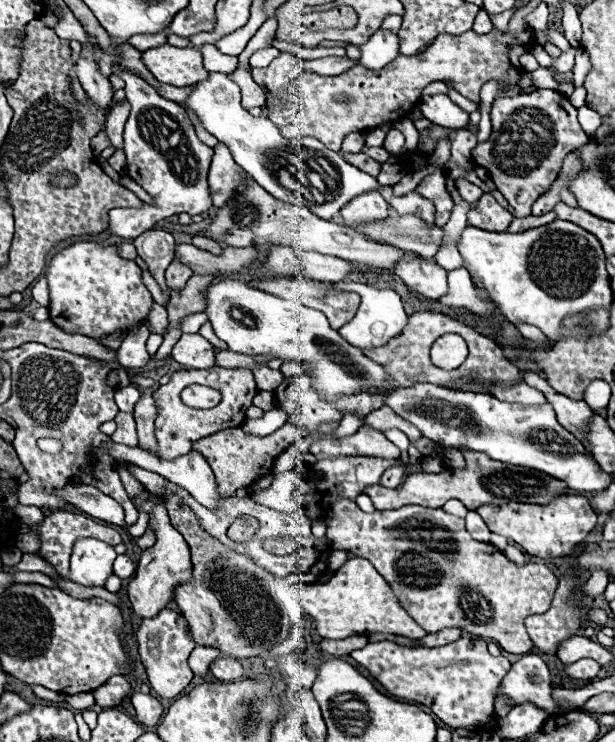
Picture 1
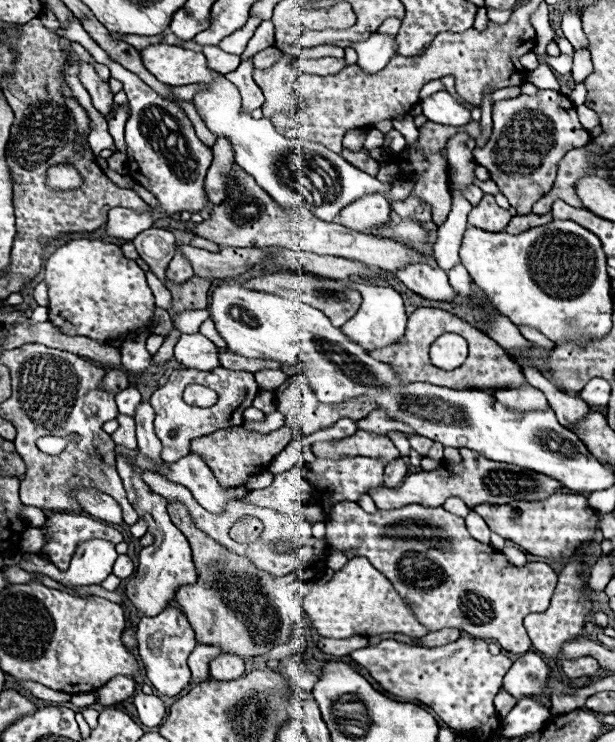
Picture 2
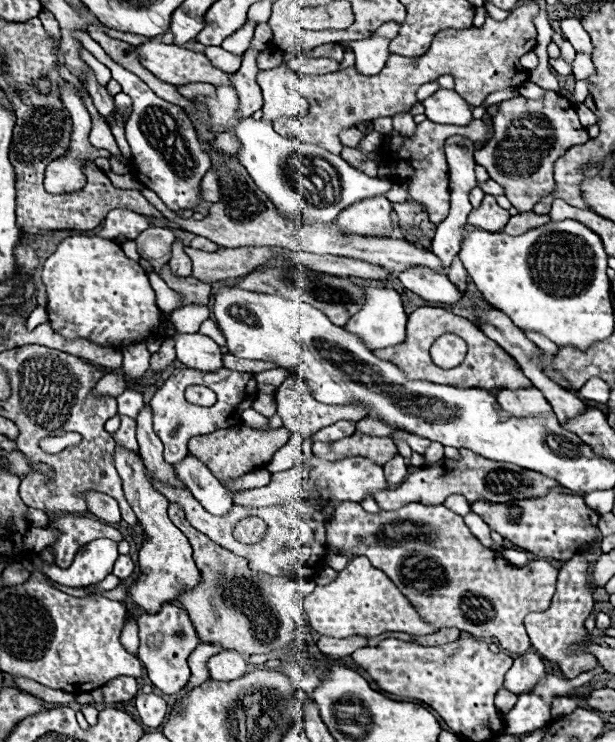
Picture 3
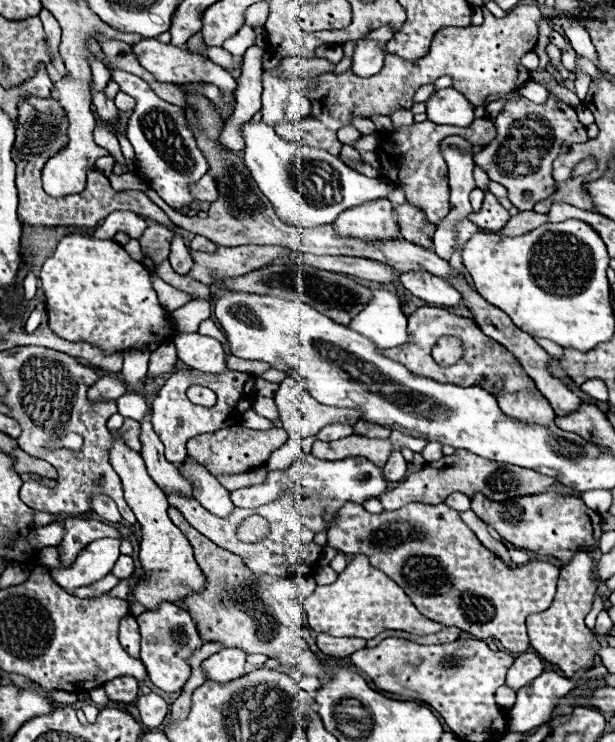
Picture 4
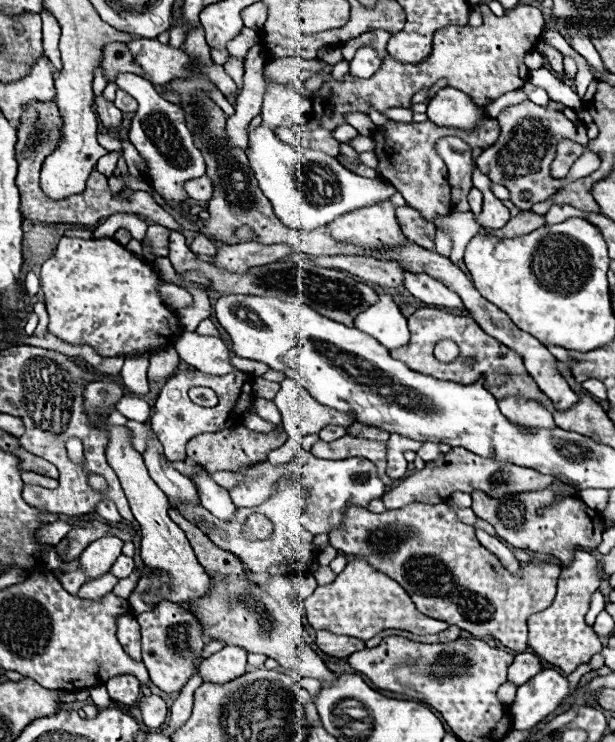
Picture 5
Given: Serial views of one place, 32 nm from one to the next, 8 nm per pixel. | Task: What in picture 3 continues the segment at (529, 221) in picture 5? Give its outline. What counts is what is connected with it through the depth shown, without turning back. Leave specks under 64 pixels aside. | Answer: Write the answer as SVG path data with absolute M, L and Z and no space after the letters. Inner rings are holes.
M524 212L524 214L516 214L510 218L510 222L506 224L504 232L508 232L510 236L516 236L520 232L528 232L532 228L538 228L540 224L548 224L550 214L534 214L534 212Z

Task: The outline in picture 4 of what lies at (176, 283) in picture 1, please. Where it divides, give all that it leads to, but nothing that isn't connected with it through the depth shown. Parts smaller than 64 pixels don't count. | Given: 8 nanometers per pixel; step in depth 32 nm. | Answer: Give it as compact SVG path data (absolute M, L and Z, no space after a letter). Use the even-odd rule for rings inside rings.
M174 236L172 250L170 250L170 264L176 274L186 276L192 270L192 256L188 254L188 248L184 246L184 240L180 236Z

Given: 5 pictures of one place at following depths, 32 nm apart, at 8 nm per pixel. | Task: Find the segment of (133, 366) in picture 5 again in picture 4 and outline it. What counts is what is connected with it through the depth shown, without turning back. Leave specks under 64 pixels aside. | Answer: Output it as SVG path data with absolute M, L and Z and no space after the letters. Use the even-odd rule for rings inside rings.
M132 348L132 352L124 352L122 376L130 390L134 390L134 392L144 390L146 372L148 372L148 350Z

